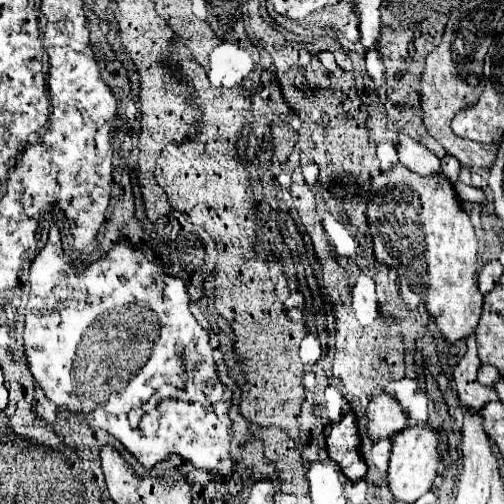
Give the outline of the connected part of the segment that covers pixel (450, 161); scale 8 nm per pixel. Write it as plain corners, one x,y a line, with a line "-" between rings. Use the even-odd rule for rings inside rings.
446,155
441,159
441,171
447,179
455,185
459,181
459,172
461,165
455,157

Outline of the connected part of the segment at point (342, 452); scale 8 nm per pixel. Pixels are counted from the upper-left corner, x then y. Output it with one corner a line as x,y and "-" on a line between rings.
347,412
339,422
327,424
325,436
329,456
341,466
343,474
353,482
361,480
367,472
367,464
359,452
361,436
357,430
357,416
353,412

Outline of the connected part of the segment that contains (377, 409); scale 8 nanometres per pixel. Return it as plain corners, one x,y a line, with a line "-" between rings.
381,392
379,396
371,398
367,406
367,416
369,416
367,432
373,442
381,438
393,438
409,422
407,412
403,412
399,402
387,392

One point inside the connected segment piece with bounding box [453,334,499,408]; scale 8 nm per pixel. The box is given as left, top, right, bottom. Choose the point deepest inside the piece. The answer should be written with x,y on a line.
471,392

